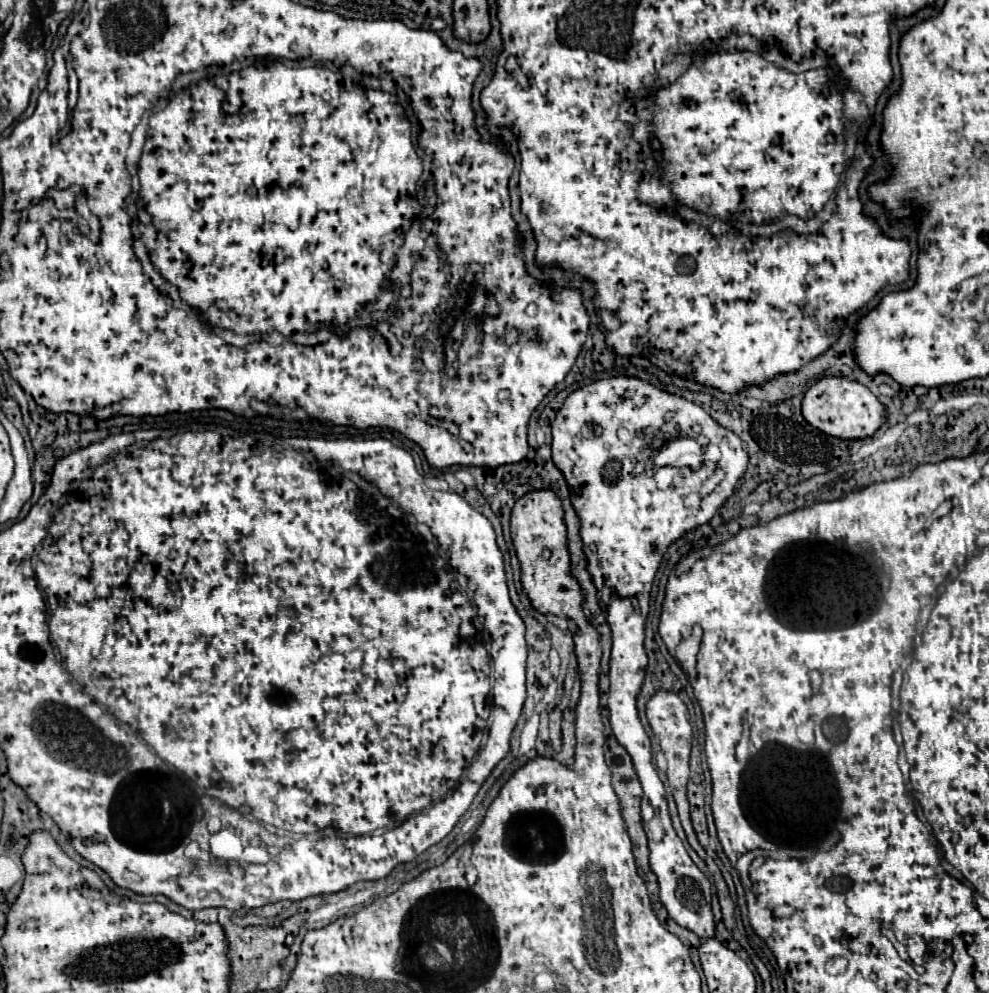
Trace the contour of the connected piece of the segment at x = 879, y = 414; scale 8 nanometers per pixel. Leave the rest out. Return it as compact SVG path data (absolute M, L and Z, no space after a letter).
M829 376L829 378L821 378L805 392L803 418L813 428L829 436L835 436L841 440L855 440L855 438L873 436L877 432L877 428L883 424L885 408L863 384L843 376Z

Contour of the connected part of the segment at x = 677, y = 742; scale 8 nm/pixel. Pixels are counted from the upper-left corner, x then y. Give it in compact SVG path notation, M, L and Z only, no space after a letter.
M659 690L655 692L649 700L647 700L647 706L645 706L645 714L647 714L647 720L651 724L651 730L653 734L659 738L659 744L661 744L661 750L667 758L667 780L669 780L669 786L673 790L673 798L675 798L675 804L677 804L677 810L679 810L679 816L681 816L681 824L683 824L683 829L685 834L687 834L687 840L691 844L691 848L705 860L709 872L715 876L715 885L717 889L717 896L719 896L719 902L721 906L729 906L725 908L725 922L735 922L733 920L733 910L735 910L735 904L729 896L728 886L723 879L722 875L719 874L719 868L707 856L706 852L703 852L701 844L697 842L697 836L691 828L691 818L689 818L689 802L687 802L687 796L685 796L685 786L687 786L687 780L689 780L689 752L691 752L692 747L692 734L693 730L689 720L687 720L687 706L685 702L675 694L675 692L669 692L669 690Z

